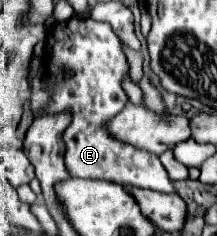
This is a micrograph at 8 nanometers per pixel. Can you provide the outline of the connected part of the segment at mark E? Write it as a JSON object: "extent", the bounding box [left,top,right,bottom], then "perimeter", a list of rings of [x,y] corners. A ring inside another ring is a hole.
{"extent":[36,17,176,193],"perimeter":[[[72,17],[48,27],[44,67],[50,75],[50,101],[36,115],[44,117],[70,111],[72,121],[66,127],[62,139],[66,143],[64,163],[72,177],[102,179],[118,185],[152,189],[158,193],[176,193],[174,183],[168,177],[158,155],[144,153],[142,149],[136,149],[134,145],[112,137],[106,129],[108,121],[116,117],[128,103],[122,81],[130,69],[122,41],[108,23]],[[64,73],[72,75],[66,77]]]}

